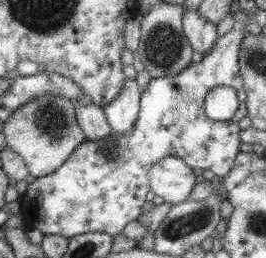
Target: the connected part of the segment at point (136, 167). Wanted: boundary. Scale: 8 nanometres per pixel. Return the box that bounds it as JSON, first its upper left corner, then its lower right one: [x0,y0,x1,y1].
[22,23,248,237]

